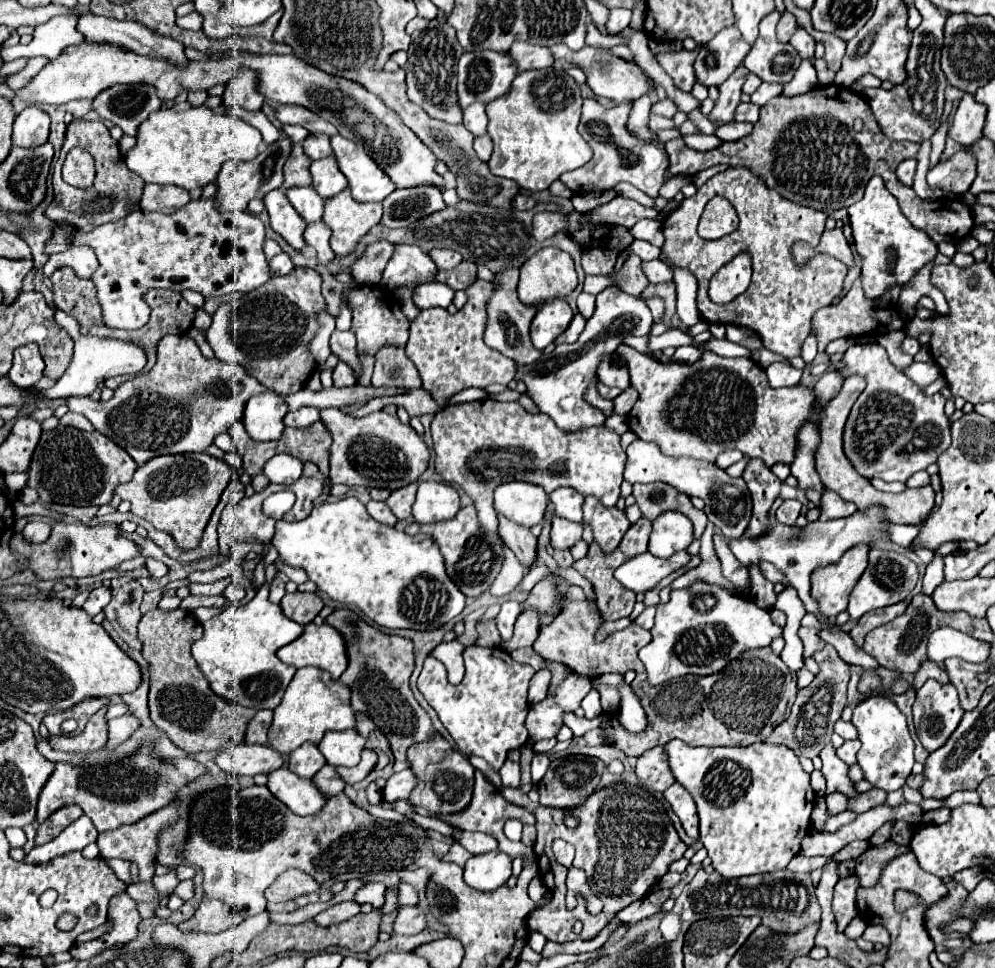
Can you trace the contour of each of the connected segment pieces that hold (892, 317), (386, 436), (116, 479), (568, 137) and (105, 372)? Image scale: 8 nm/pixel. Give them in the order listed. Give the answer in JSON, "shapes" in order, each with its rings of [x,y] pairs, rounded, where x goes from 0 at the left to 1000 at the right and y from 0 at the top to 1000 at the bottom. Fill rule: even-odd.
{"shapes":[[[[860,288],[860,292],[856,294],[856,299],[852,301],[852,305],[838,317],[828,317],[820,323],[820,327],[816,330],[816,342],[822,344],[822,363],[826,365],[830,361],[830,356],[838,350],[844,348],[862,348],[862,346],[886,346],[898,340],[909,340],[911,332],[905,327],[903,321],[898,319],[888,319],[884,317],[880,311],[870,309],[866,299],[864,299],[864,288]]],[[[326,423],[322,429],[336,451],[332,462],[332,497],[334,501],[362,501],[362,503],[384,503],[402,505],[416,499],[430,482],[432,466],[428,458],[412,439],[404,439],[400,431],[388,425],[376,425],[368,431],[354,431],[342,423]]],[[[58,439],[54,445],[44,445],[34,466],[32,480],[28,485],[28,503],[36,505],[44,520],[68,520],[68,522],[109,522],[115,503],[133,495],[137,476],[115,456],[98,445],[86,447],[74,441]]],[[[553,69],[521,75],[513,94],[488,108],[492,121],[490,139],[496,146],[496,158],[490,166],[492,177],[501,183],[517,185],[525,195],[547,197],[565,179],[591,168],[595,154],[581,137],[583,111],[583,90],[569,73],[557,73]],[[547,108],[557,108],[557,113],[549,113]]],[[[52,315],[52,321],[54,321],[56,332],[74,350],[74,369],[72,369],[72,375],[66,381],[66,385],[56,394],[56,398],[44,404],[46,410],[50,410],[50,412],[62,412],[62,410],[72,410],[72,408],[88,410],[88,408],[94,406],[98,396],[103,396],[105,392],[109,392],[113,387],[123,387],[123,385],[139,385],[147,377],[147,367],[139,356],[125,354],[125,352],[119,352],[119,350],[92,348],[92,346],[84,348],[84,346],[78,344],[80,338],[78,338],[74,327],[70,327],[66,321],[60,321],[60,317],[56,317],[56,315]]]]}

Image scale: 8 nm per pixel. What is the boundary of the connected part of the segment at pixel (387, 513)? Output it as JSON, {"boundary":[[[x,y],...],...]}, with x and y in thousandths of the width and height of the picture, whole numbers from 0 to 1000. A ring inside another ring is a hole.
{"boundary":[[[372,518],[372,520],[368,522],[368,526],[370,526],[370,530],[372,530],[378,538],[382,538],[382,540],[386,540],[386,542],[390,542],[390,544],[396,544],[396,540],[400,538],[400,536],[396,534],[396,530],[390,526],[390,522],[384,520],[384,518]]]}

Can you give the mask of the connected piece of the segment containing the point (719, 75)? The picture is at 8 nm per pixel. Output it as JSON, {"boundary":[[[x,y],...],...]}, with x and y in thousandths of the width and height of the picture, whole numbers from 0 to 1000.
{"boundary":[[[740,28],[724,32],[702,55],[702,61],[697,65],[702,86],[710,90],[726,88],[732,77],[748,63],[752,51],[754,49],[744,38],[744,32]]]}

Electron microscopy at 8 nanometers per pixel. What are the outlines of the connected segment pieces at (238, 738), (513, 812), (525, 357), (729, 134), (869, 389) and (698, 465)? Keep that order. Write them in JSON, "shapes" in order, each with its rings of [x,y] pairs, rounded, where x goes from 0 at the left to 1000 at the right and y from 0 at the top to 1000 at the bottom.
{"shapes":[[[[149,631],[143,635],[139,646],[139,660],[143,664],[143,677],[151,687],[151,743],[155,749],[165,755],[183,776],[199,778],[225,774],[229,770],[239,770],[245,763],[245,753],[255,732],[227,726],[217,720],[207,699],[197,689],[197,683],[191,677],[193,662],[203,658],[203,646],[187,631]]],[[[478,796],[478,809],[476,809],[476,821],[474,821],[474,827],[468,836],[464,836],[462,840],[452,840],[452,842],[438,842],[442,848],[448,848],[448,850],[458,850],[462,856],[466,858],[484,858],[484,861],[490,861],[494,863],[498,869],[501,869],[501,877],[509,883],[513,883],[515,887],[519,885],[527,885],[527,892],[531,892],[529,887],[535,883],[533,877],[527,873],[527,871],[515,871],[509,863],[507,863],[507,850],[511,846],[521,846],[525,850],[537,850],[537,842],[533,842],[529,836],[521,834],[521,832],[515,832],[511,827],[507,827],[507,823],[503,821],[503,817],[484,801],[484,796]]],[[[513,276],[507,278],[503,282],[496,284],[496,303],[488,313],[488,323],[490,323],[490,332],[488,332],[488,342],[486,342],[486,352],[490,358],[501,361],[503,365],[507,365],[509,369],[517,371],[521,377],[533,377],[535,373],[539,373],[545,365],[537,361],[537,356],[533,354],[533,334],[535,327],[539,323],[539,317],[531,317],[527,313],[523,313],[521,303],[519,303],[519,294],[521,294],[521,284],[523,278],[521,276]]],[[[732,127],[732,129],[726,129],[726,131],[722,131],[720,133],[720,142],[722,144],[726,144],[726,146],[740,146],[742,142],[750,142],[754,135],[756,135],[756,127]]],[[[884,354],[856,356],[846,367],[846,373],[846,387],[866,387],[870,392],[870,402],[858,416],[848,443],[848,466],[852,468],[852,474],[864,491],[872,495],[884,493],[888,497],[911,497],[921,487],[927,487],[937,480],[943,470],[955,462],[955,435],[949,429],[949,408],[929,408],[915,389],[911,389],[894,375],[892,365]]],[[[643,454],[633,458],[633,462],[629,464],[629,470],[631,470],[631,480],[627,487],[629,497],[633,499],[665,497],[693,513],[706,513],[710,518],[708,528],[712,536],[726,549],[726,553],[732,557],[746,555],[748,546],[752,544],[754,530],[756,530],[756,518],[752,513],[752,505],[746,493],[738,495],[728,485],[716,478],[710,478],[710,476],[695,476],[693,472],[681,472],[681,474],[667,472],[659,460],[651,456],[643,456]]]]}

